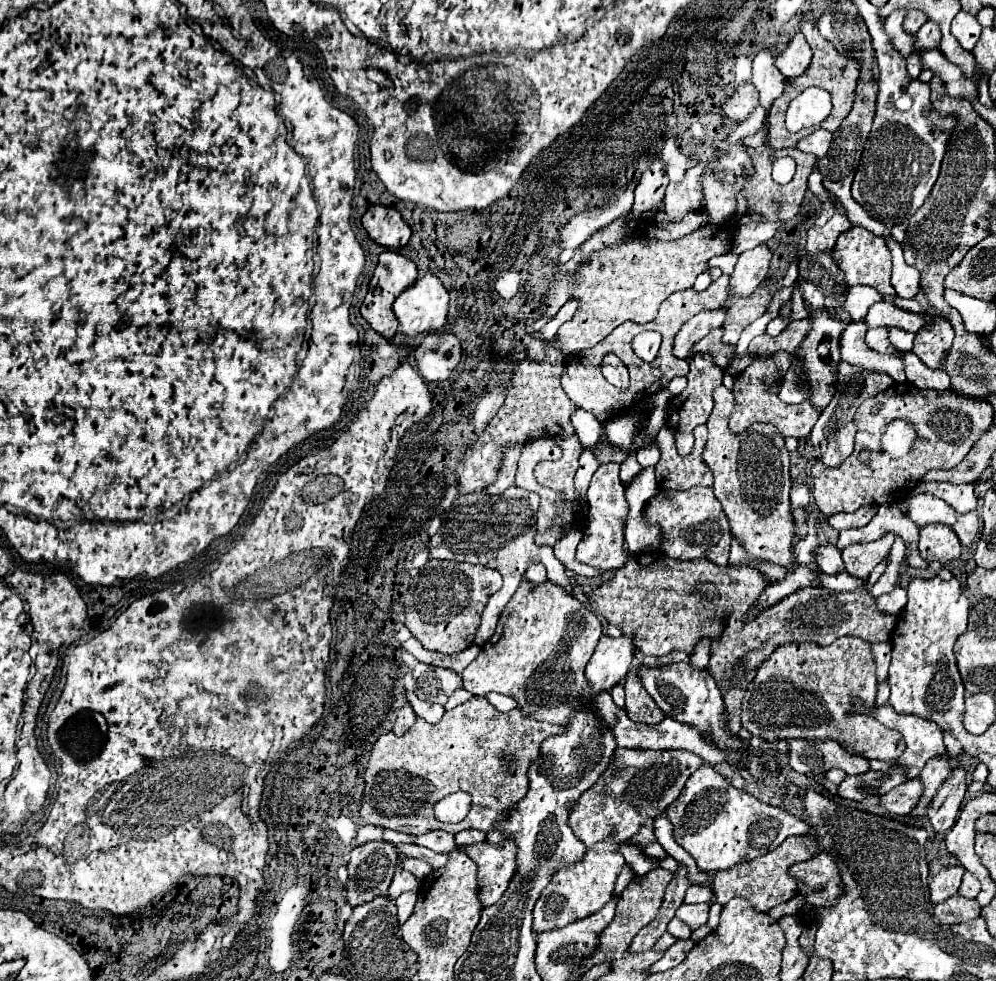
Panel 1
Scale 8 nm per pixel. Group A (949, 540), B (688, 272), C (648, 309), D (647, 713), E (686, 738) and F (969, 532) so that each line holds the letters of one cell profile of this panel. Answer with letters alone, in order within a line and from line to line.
A
B C
D
E
F

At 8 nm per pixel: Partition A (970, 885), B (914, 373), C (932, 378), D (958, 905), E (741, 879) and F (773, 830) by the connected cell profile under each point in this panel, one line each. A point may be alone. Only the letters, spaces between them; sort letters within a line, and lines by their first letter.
A
B C
D
E
F

